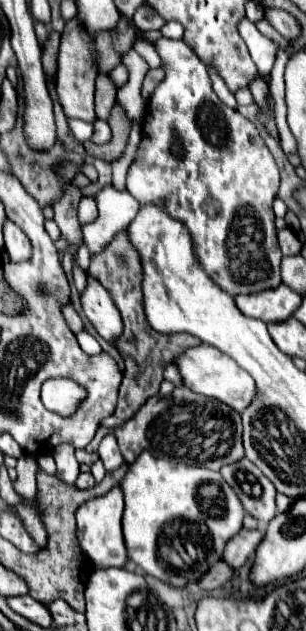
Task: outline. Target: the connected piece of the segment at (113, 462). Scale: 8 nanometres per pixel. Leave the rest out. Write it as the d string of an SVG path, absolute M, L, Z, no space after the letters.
M107 433L103 437L103 441L99 445L99 455L101 455L101 461L107 471L113 471L123 463L123 457L121 457L121 451L119 451L119 445L117 445L117 439L113 433Z

